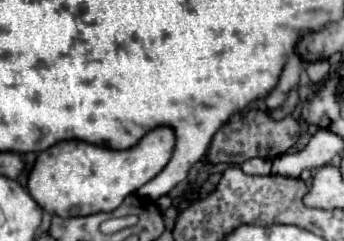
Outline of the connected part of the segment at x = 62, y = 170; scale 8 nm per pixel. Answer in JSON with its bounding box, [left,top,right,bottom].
[28,128,172,218]

